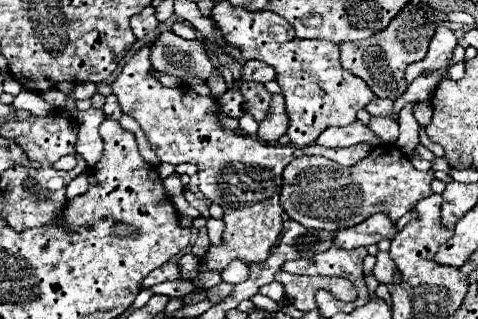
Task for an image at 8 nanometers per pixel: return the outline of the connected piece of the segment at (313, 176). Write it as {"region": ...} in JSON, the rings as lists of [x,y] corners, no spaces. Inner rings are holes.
{"region":[[[382,143],[382,145],[374,147],[368,157],[364,157],[360,163],[356,163],[352,167],[342,167],[342,165],[328,161],[324,157],[296,157],[284,169],[282,179],[284,179],[284,183],[282,183],[280,203],[282,203],[284,211],[288,213],[288,217],[292,217],[294,221],[302,223],[308,229],[340,231],[340,229],[348,229],[348,227],[362,223],[364,219],[368,219],[374,213],[386,213],[392,221],[398,221],[404,213],[414,209],[414,205],[420,199],[432,195],[430,183],[434,181],[434,171],[432,169],[430,171],[418,171],[396,145]]]}

